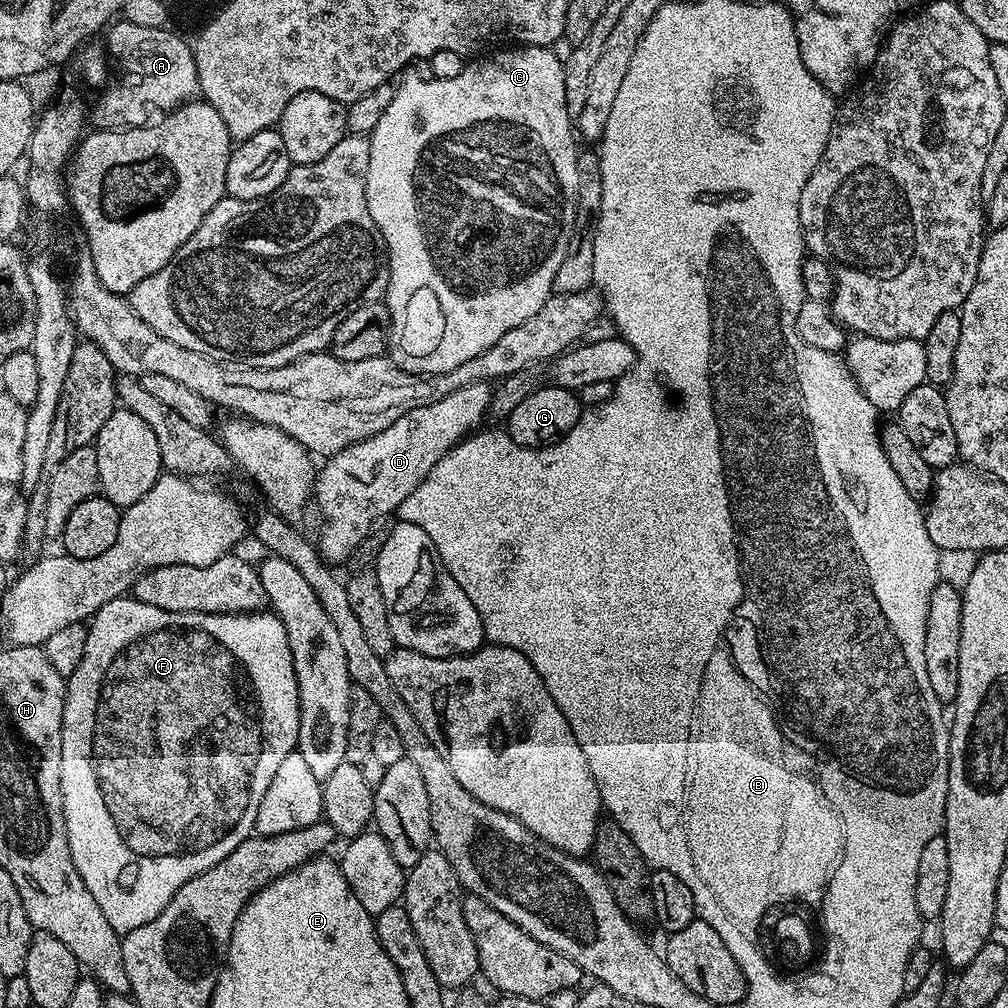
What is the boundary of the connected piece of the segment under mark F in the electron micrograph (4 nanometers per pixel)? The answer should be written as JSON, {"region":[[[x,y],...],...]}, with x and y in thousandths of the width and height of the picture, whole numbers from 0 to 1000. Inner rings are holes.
{"region":[[[120,593],[105,597],[105,601],[90,612],[85,649],[81,649],[77,665],[65,675],[62,708],[62,800],[73,859],[81,875],[85,875],[85,883],[93,887],[93,895],[97,895],[101,907],[105,907],[105,915],[109,915],[115,925],[122,927],[145,919],[145,915],[153,915],[153,911],[165,903],[169,891],[173,891],[188,871],[220,855],[237,834],[251,826],[256,799],[260,796],[260,788],[264,788],[264,780],[268,780],[268,772],[272,772],[284,748],[295,745],[297,719],[298,693],[288,637],[273,607],[170,607],[130,593]]]}

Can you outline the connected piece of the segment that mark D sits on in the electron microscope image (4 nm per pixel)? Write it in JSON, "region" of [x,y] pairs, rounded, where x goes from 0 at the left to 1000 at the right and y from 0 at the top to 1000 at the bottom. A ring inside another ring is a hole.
{"region":[[[477,379],[458,383],[458,387],[450,387],[450,391],[442,391],[442,395],[435,395],[435,399],[427,399],[427,403],[415,403],[399,415],[395,415],[386,425],[363,435],[354,440],[343,442],[335,450],[324,453],[316,461],[313,470],[313,483],[312,485],[312,500],[317,503],[321,511],[321,521],[317,524],[317,538],[315,547],[326,561],[334,562],[346,555],[349,547],[363,535],[370,531],[373,524],[385,511],[392,509],[411,490],[411,486],[435,462],[437,455],[448,447],[469,427],[475,426],[480,412],[485,412],[488,404],[489,386],[483,380]]]}

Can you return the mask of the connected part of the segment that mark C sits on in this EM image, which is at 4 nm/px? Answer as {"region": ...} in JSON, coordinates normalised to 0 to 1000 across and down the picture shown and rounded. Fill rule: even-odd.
{"region":[[[504,46],[489,51],[492,52],[489,56],[477,55],[472,58],[477,60],[469,59],[461,63],[452,77],[420,79],[417,75],[409,75],[406,79],[396,80],[391,101],[383,105],[379,117],[375,117],[375,125],[371,125],[367,133],[363,204],[367,204],[367,216],[371,216],[373,226],[385,246],[383,301],[387,323],[383,349],[389,360],[399,367],[410,369],[412,373],[438,371],[450,367],[450,363],[458,363],[458,359],[466,359],[466,355],[474,355],[474,351],[486,347],[486,343],[490,343],[490,339],[494,339],[502,327],[510,327],[510,323],[518,323],[522,315],[530,315],[544,295],[549,293],[550,272],[554,272],[554,264],[558,264],[558,252],[562,252],[571,215],[573,139],[569,134],[568,116],[562,109],[560,62],[548,51],[544,46]]]}

